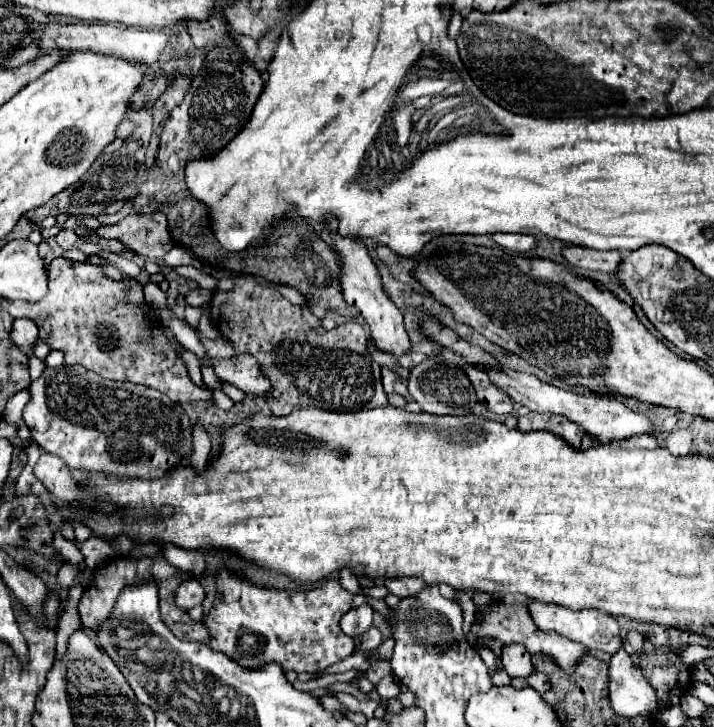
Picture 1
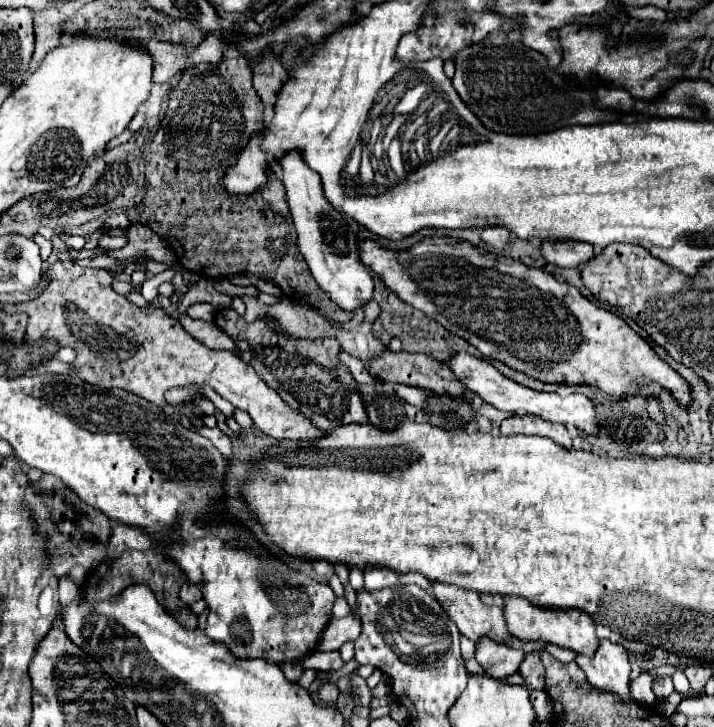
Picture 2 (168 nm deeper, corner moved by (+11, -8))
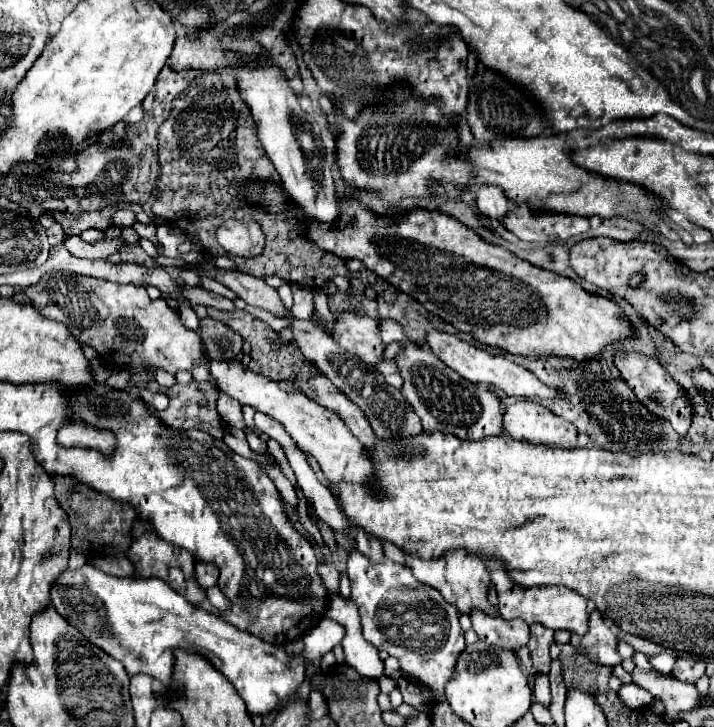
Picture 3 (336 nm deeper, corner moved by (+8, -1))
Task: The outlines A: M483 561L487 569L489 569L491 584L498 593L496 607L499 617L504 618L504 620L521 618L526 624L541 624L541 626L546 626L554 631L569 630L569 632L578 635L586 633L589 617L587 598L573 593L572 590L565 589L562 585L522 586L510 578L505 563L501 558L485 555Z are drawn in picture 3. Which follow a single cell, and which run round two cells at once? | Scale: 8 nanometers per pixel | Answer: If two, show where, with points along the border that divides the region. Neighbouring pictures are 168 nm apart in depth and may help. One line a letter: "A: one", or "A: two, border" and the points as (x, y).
A: one

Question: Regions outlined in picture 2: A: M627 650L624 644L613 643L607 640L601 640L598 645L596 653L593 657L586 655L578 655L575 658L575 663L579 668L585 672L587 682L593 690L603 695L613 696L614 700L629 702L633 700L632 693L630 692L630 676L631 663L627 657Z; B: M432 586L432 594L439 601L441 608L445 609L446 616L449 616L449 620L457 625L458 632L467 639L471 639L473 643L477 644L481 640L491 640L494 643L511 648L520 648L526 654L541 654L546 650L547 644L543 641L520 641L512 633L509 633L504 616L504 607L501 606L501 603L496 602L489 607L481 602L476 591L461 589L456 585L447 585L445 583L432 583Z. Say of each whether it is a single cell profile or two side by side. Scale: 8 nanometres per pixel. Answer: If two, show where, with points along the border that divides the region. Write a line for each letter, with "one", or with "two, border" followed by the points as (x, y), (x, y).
A: one
B: one

